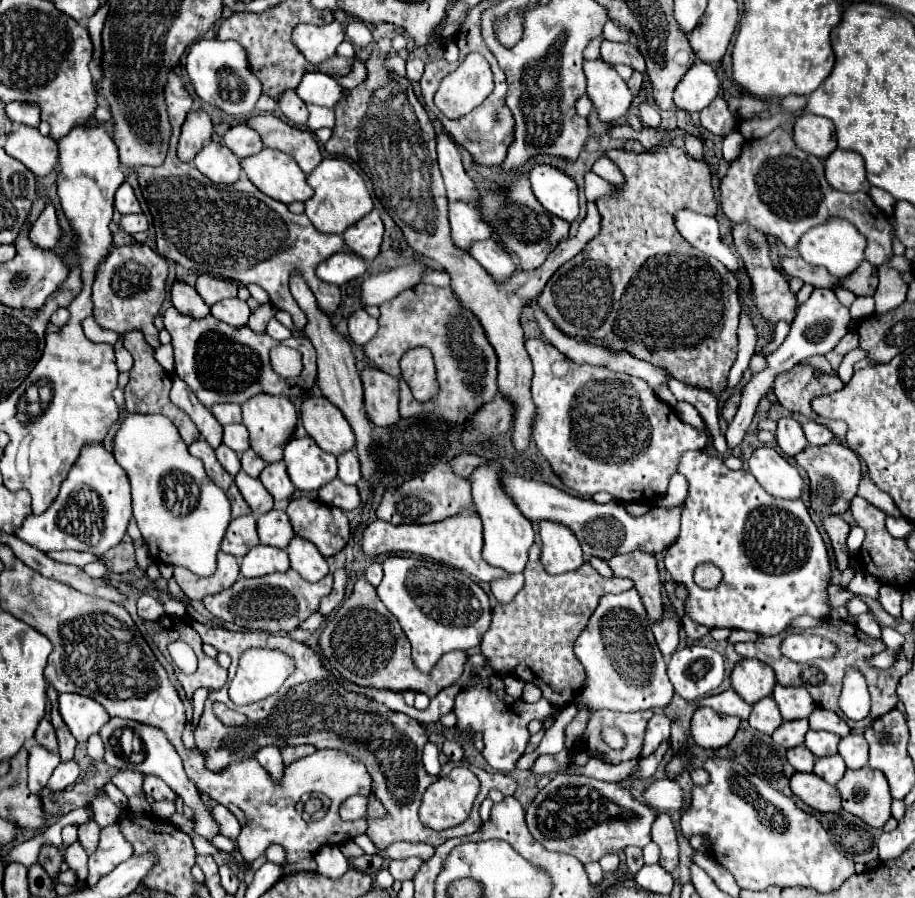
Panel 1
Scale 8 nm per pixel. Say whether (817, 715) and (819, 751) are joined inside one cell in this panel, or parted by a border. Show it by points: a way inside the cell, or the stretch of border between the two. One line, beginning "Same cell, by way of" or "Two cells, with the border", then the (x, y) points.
Two cells, with the border (809, 729), (829, 731), (830, 733), (836, 734), (838, 735), (838, 737), (841, 738)

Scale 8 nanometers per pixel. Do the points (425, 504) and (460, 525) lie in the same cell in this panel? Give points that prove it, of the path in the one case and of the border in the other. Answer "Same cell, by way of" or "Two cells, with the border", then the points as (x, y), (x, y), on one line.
Two cells, with the border (378, 519), (392, 523), (392, 525), (427, 525), (455, 517), (455, 514), (462, 511), (468, 510), (473, 514), (477, 514)

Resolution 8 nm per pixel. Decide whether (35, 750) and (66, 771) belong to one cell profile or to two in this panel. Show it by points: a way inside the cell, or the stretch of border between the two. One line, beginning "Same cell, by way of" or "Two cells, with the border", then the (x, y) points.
Two cells, with the border (47, 786), (48, 781), (50, 780), (52, 773), (54, 772), (54, 769), (56, 769), (56, 767), (61, 763), (61, 761)

